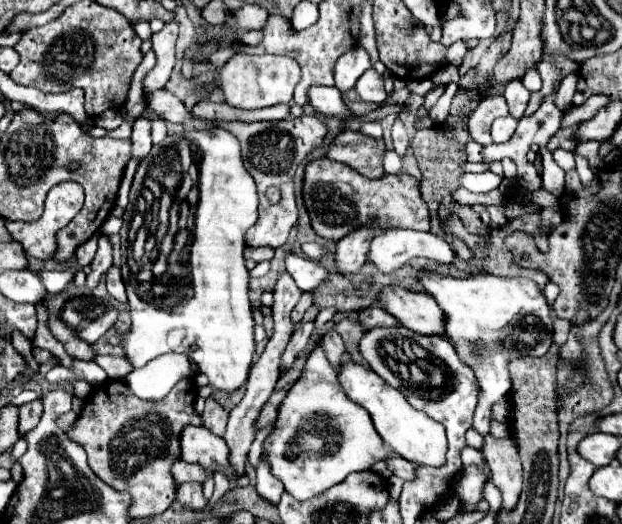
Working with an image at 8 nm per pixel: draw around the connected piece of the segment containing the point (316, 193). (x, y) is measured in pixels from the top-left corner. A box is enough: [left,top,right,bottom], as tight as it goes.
[303,159,429,243]

